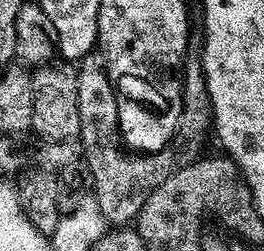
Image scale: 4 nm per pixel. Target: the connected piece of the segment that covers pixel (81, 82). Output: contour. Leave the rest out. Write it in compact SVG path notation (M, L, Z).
M91 52L83 56L77 63L78 70L74 74L76 80L76 104L80 108L80 132L77 141L82 142L82 154L86 157L84 161L85 169L88 171L89 181L92 183L92 197L98 201L98 207L102 215L106 217L107 223L114 228L122 228L133 223L138 214L144 208L148 196L172 172L192 164L203 153L202 145L206 142L206 137L211 137L214 124L214 105L208 92L206 83L206 73L202 70L202 59L197 53L190 52L184 58L184 77L181 79L182 90L182 111L179 113L178 126L175 128L173 136L162 150L154 153L147 153L145 156L130 156L125 158L118 151L120 149L120 135L117 118L117 96L110 83L109 72L106 70L106 61L103 55L98 52Z

